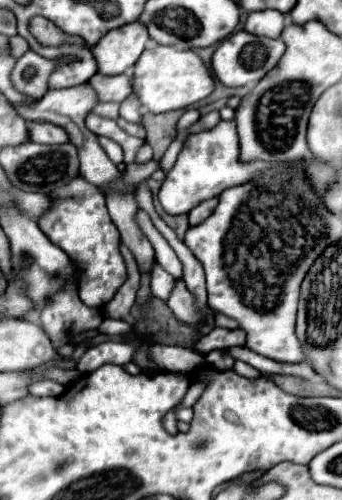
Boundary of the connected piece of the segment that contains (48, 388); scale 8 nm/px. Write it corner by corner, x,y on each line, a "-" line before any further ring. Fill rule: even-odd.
51,380
39,381
29,386
29,394
38,397
57,397
65,391
65,386

